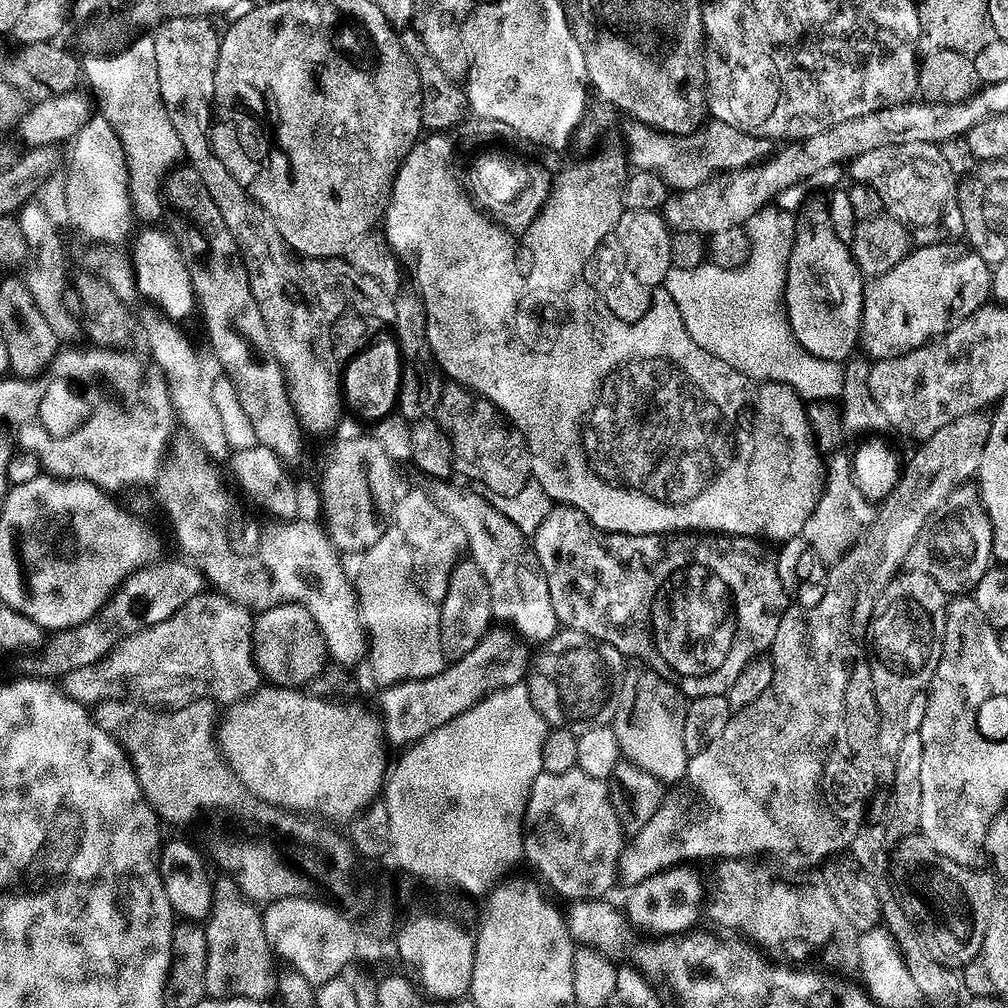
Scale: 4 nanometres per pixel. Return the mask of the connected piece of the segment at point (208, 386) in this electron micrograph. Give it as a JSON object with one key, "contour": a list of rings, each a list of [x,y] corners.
{"contour":[[[148,306],[138,312],[138,328],[144,331],[144,340],[148,343],[147,355],[151,363],[159,368],[166,378],[166,386],[170,394],[172,411],[185,433],[196,440],[211,460],[224,462],[229,459],[230,447],[225,429],[222,427],[221,415],[214,404],[214,382],[222,376],[215,361],[207,355],[199,356],[188,336],[179,328],[175,319],[169,318],[155,307]]]}

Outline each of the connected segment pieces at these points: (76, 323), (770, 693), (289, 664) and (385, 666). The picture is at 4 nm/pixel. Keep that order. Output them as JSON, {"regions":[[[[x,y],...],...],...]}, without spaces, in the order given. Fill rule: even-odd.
{"regions":[[[[32,202],[25,204],[18,213],[22,234],[26,234],[26,246],[28,247],[28,259],[26,267],[23,269],[25,272],[22,273],[22,279],[34,298],[34,306],[38,306],[38,310],[42,310],[42,318],[46,318],[50,330],[54,330],[57,341],[64,342],[64,340],[74,339],[82,332],[81,321],[74,314],[70,314],[70,310],[66,310],[64,301],[64,295],[70,286],[68,256],[64,253],[64,242],[56,230],[55,224],[44,213],[43,206],[35,204]]],[[[979,410],[970,414],[962,414],[962,418],[954,418],[950,426],[942,426],[935,434],[930,434],[917,448],[909,460],[903,465],[900,476],[896,480],[894,490],[884,500],[879,501],[876,517],[872,520],[872,525],[868,529],[863,529],[862,535],[857,543],[849,548],[848,553],[841,560],[835,561],[827,569],[826,579],[822,585],[824,593],[820,596],[820,601],[813,608],[808,608],[805,612],[799,612],[796,606],[789,606],[782,614],[778,622],[778,634],[774,634],[774,642],[770,649],[770,659],[774,678],[770,678],[770,686],[754,702],[750,702],[739,710],[733,711],[730,722],[726,722],[726,730],[706,746],[698,754],[690,757],[686,774],[682,777],[679,784],[675,785],[665,795],[664,801],[654,810],[654,818],[642,826],[625,843],[624,849],[620,852],[616,875],[625,886],[631,886],[650,878],[654,874],[664,871],[666,868],[674,868],[683,865],[685,862],[696,862],[692,860],[731,860],[733,858],[764,858],[760,856],[773,856],[779,867],[784,870],[803,873],[805,870],[812,870],[817,866],[823,865],[830,857],[849,847],[854,838],[854,834],[860,829],[860,825],[865,823],[864,807],[868,804],[868,799],[872,796],[872,791],[876,788],[876,740],[881,739],[880,735],[880,715],[876,709],[876,699],[872,693],[872,666],[866,651],[866,637],[868,634],[868,624],[872,620],[872,611],[882,594],[882,590],[892,581],[893,576],[897,575],[901,567],[900,559],[911,550],[912,546],[917,545],[919,536],[924,527],[924,521],[935,512],[936,508],[942,504],[944,499],[951,494],[957,486],[975,477],[982,450],[986,450],[986,438],[990,438],[990,426],[992,425],[991,415],[987,411]]],[[[279,604],[253,619],[252,657],[269,685],[300,690],[311,685],[314,677],[326,667],[329,654],[310,610],[301,604]]],[[[390,526],[359,557],[360,565],[354,572],[356,598],[360,601],[360,617],[364,623],[364,631],[368,633],[368,654],[366,668],[372,671],[372,680],[379,686],[401,684],[403,680],[425,680],[438,674],[446,667],[446,657],[440,646],[440,610],[438,605],[430,602],[416,585],[416,577],[412,575],[412,555],[410,546],[406,546],[406,538],[402,530]]]]}

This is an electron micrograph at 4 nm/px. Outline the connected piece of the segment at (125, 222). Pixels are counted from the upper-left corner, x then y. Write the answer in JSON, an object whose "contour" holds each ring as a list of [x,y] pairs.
{"contour":[[[94,114],[73,139],[70,170],[64,186],[71,222],[92,241],[119,245],[134,223],[127,184],[127,166],[121,140],[102,114]]]}

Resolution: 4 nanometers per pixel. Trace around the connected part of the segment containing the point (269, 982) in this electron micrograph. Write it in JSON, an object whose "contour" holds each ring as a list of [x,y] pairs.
{"contour":[[[230,878],[217,879],[212,909],[203,925],[206,934],[206,990],[212,998],[250,998],[271,1001],[277,995],[277,969],[272,969],[272,947],[266,942],[261,909],[240,892]]]}

